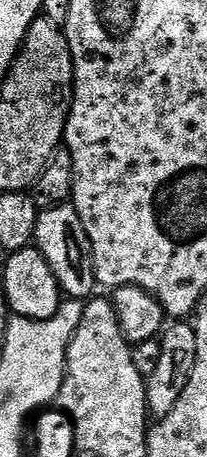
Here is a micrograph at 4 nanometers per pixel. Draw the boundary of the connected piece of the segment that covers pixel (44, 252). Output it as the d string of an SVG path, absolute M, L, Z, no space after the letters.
M74 204L55 205L51 209L40 212L35 228L34 248L49 263L53 275L57 279L60 290L71 299L87 299L97 289L95 268L89 235L85 235L85 223L81 223L81 215L77 215Z

